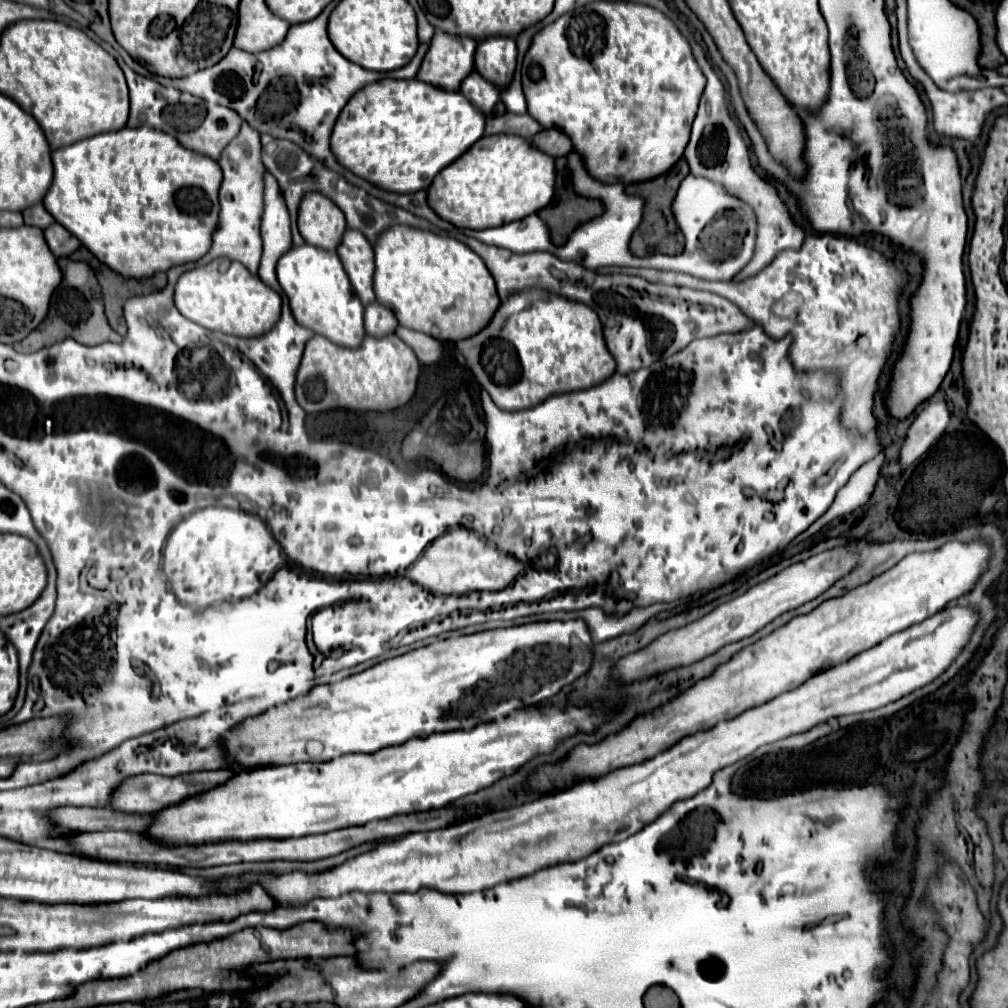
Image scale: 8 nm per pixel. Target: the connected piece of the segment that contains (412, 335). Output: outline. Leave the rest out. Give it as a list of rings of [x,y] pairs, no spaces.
[[[398,326],[396,328],[396,336],[400,340],[404,340],[414,350],[416,358],[422,364],[436,364],[440,360],[440,356],[442,356],[442,344],[436,338],[428,336],[428,334],[422,334],[422,332]]]

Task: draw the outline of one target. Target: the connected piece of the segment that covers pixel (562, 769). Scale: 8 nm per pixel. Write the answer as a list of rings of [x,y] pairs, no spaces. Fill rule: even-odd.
[[[984,538],[968,542],[950,540],[936,550],[908,554],[894,568],[876,576],[868,584],[850,590],[842,598],[822,602],[810,614],[796,616],[770,636],[746,646],[738,656],[734,656],[734,660],[722,664],[714,676],[708,676],[694,684],[694,688],[684,690],[670,704],[654,710],[654,714],[638,716],[620,734],[608,736],[596,746],[580,744],[562,764],[538,768],[538,772],[528,780],[528,786],[538,790],[564,788],[572,786],[572,780],[578,776],[598,778],[614,768],[640,764],[642,760],[650,760],[658,752],[674,746],[684,736],[712,728],[716,722],[734,718],[748,708],[766,704],[786,690],[798,688],[820,670],[850,660],[884,638],[934,616],[952,600],[972,592],[980,576],[988,572],[990,558],[992,546]]]

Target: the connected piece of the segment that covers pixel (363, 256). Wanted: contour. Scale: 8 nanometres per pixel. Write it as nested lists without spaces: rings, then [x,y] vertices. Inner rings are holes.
[[[346,228],[342,242],[338,246],[338,256],[344,264],[346,274],[350,276],[352,288],[356,290],[362,304],[370,304],[370,300],[376,300],[372,290],[372,276],[374,276],[374,252],[372,244],[362,236],[362,232]]]

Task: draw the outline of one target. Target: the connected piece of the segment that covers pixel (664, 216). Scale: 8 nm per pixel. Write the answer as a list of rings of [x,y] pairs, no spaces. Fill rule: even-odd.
[[[682,156],[666,174],[658,176],[658,178],[652,178],[652,180],[646,180],[646,182],[638,182],[638,184],[628,184],[626,190],[630,194],[638,194],[646,200],[646,214],[644,214],[644,220],[640,224],[640,228],[634,232],[634,238],[632,238],[632,252],[636,256],[648,256],[648,254],[680,254],[682,248],[684,248],[684,238],[682,238],[682,232],[678,228],[678,222],[672,214],[672,202],[674,202],[674,196],[678,192],[678,186],[680,182],[690,174],[690,168],[686,164],[686,158]]]

